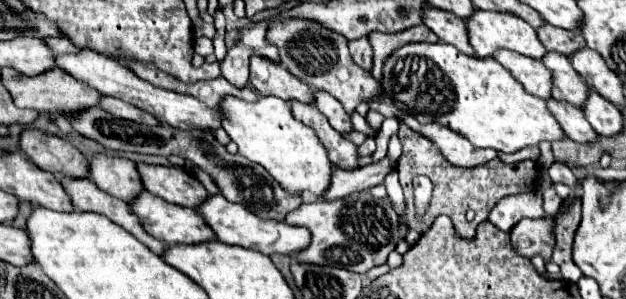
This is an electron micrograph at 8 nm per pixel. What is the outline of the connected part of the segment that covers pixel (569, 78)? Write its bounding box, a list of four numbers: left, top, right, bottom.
[542,53,590,109]

